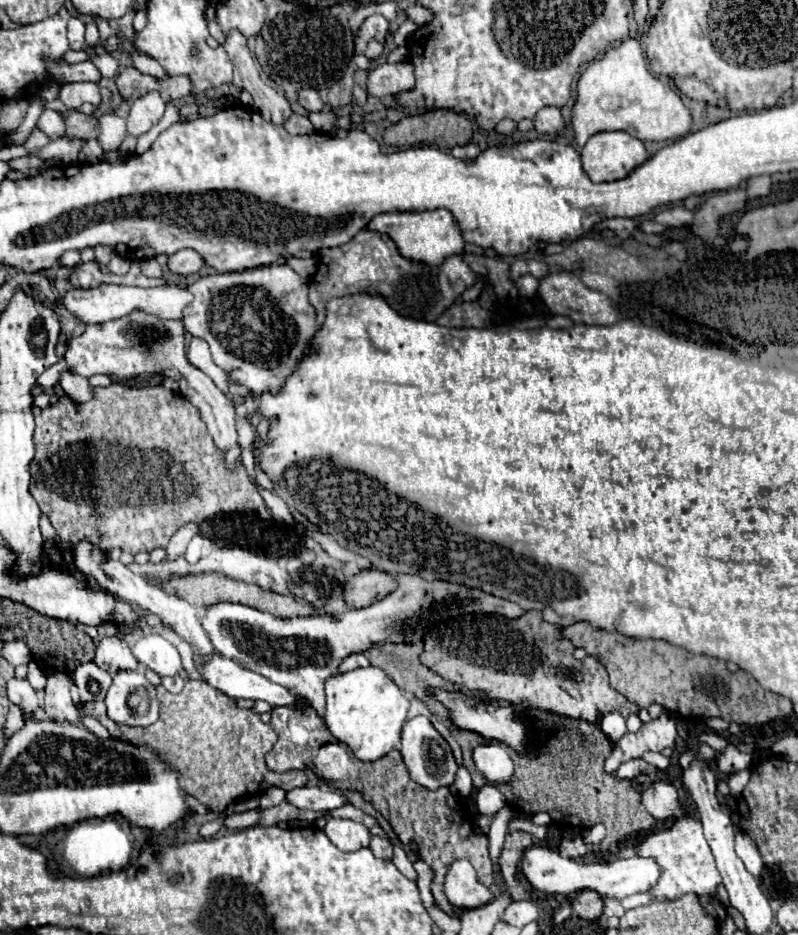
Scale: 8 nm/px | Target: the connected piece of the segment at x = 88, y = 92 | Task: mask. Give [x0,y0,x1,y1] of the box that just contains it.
[58,83,100,109]

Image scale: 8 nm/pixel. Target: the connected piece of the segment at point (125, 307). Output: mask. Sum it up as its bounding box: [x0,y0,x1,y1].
[60,285,192,323]

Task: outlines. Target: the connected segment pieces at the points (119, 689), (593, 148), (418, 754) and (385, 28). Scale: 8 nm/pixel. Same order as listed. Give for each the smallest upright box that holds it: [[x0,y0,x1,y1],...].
[[106,669,160,727],[582,131,648,183],[400,717,458,791],[354,15,390,55]]

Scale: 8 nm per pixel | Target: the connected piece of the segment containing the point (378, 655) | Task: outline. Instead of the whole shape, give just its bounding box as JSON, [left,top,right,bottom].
[364,643,456,719]

